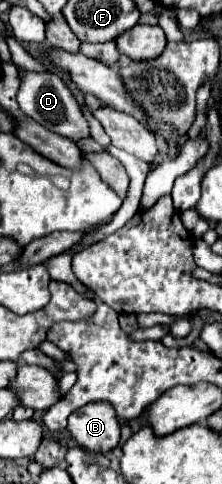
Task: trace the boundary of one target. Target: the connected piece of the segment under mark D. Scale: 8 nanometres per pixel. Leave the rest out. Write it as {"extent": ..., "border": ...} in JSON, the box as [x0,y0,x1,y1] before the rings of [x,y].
{"extent":[17,69,89,141],"border":[[[19,69],[19,71],[21,71],[21,75],[19,75],[21,87],[17,93],[17,101],[19,101],[19,107],[25,115],[35,119],[43,127],[51,129],[53,133],[59,133],[59,135],[69,137],[73,141],[89,137],[89,125],[81,113],[81,107],[75,101],[73,93],[67,89],[67,85],[61,81],[59,75],[55,75],[55,73],[31,73],[25,69]]]}

